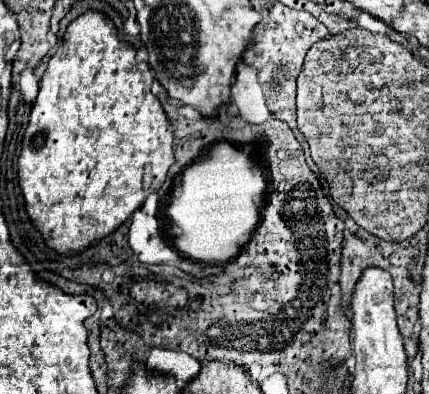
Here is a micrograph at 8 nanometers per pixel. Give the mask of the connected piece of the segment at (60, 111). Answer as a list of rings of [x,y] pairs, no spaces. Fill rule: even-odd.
[[[86,11],[84,15],[80,15],[76,21],[70,23],[64,41],[60,43],[56,55],[48,61],[48,69],[40,81],[40,91],[38,91],[38,99],[32,107],[30,113],[30,123],[28,129],[24,133],[24,141],[22,141],[22,153],[18,157],[18,183],[20,183],[20,191],[24,197],[24,207],[26,213],[34,225],[34,229],[42,235],[44,243],[48,247],[52,247],[56,253],[60,255],[76,255],[82,253],[84,249],[96,245],[98,241],[102,241],[104,237],[108,237],[110,233],[114,233],[136,209],[140,209],[146,201],[146,197],[154,191],[158,191],[166,179],[166,173],[170,169],[170,165],[174,163],[174,129],[158,101],[156,95],[152,95],[150,85],[154,81],[154,75],[148,67],[148,63],[136,63],[136,49],[130,47],[128,43],[118,39],[116,27],[112,21],[108,21],[104,15],[96,13],[96,11]]]

